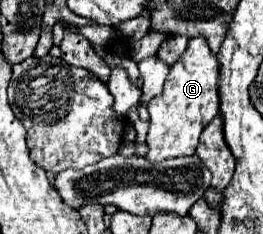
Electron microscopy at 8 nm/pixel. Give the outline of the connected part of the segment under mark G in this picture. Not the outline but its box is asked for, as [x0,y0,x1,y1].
[145,37,219,163]

